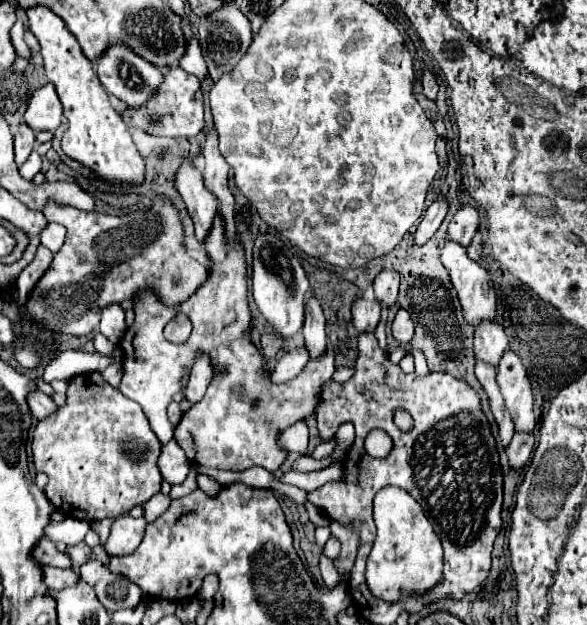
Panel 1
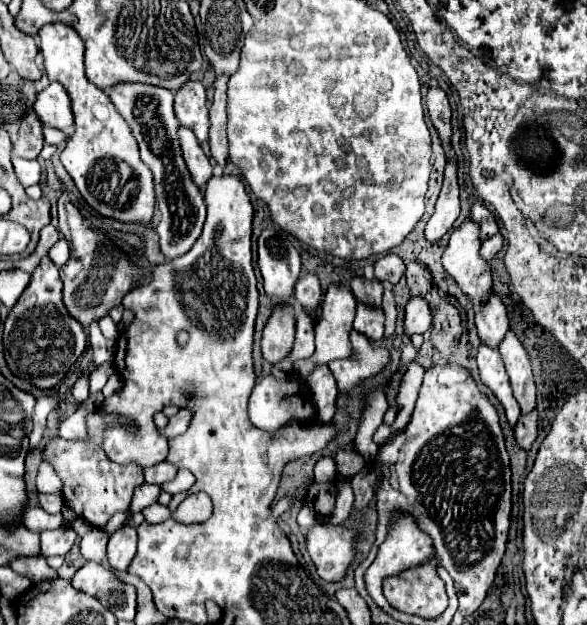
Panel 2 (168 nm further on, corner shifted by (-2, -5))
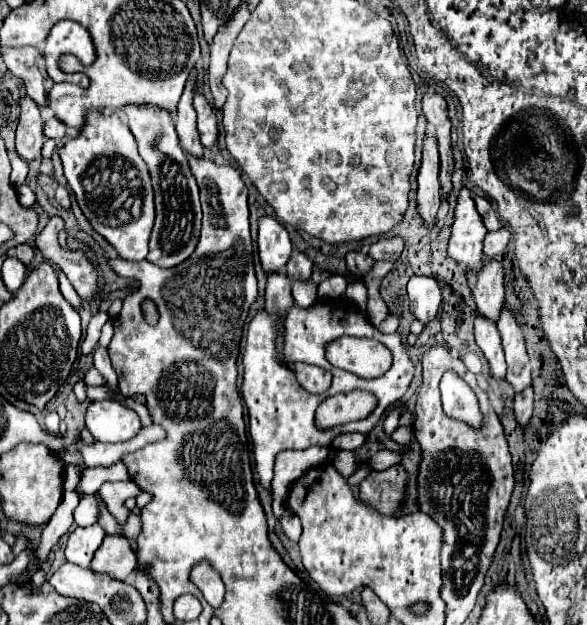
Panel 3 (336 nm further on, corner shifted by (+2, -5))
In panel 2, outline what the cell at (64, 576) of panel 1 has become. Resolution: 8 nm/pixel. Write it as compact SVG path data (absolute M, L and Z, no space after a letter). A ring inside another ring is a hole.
M15 557L9 567L15 571L15 573L21 573L21 575L27 575L29 579L33 579L35 583L47 579L47 577L55 577L57 571L51 569L47 565L47 561L43 557Z

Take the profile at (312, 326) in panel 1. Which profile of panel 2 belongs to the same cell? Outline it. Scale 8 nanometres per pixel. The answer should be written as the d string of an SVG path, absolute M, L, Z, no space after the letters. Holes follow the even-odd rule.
M313 273L301 275L299 281L295 283L293 297L305 311L315 315L315 311L319 307L319 301L321 301L321 287L319 287L317 275L313 275Z

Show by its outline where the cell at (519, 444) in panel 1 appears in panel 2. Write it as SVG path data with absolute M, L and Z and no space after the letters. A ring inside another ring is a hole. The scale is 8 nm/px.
M537 411L519 415L519 421L515 425L515 439L517 439L519 447L529 451L535 437L537 437Z

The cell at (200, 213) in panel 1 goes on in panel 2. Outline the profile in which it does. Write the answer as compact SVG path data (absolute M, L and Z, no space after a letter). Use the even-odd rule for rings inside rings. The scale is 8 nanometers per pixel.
M179 127L179 141L181 141L185 163L187 163L189 171L191 171L191 175L193 175L195 183L199 183L199 189L203 189L207 179L213 175L211 161L203 153L197 137L193 135L193 131L189 127Z

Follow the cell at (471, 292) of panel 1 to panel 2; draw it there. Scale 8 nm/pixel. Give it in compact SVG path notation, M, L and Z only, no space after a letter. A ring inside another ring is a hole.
M467 219L451 233L449 245L443 253L445 271L457 281L463 293L473 299L474 305L487 299L493 283L491 265L479 255L479 247L479 225Z

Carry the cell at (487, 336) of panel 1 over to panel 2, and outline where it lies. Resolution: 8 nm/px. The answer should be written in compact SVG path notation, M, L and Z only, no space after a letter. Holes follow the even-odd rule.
M491 291L487 301L479 303L475 313L475 327L479 331L481 341L495 349L503 341L503 335L509 331L507 309L503 305L503 299L495 291Z

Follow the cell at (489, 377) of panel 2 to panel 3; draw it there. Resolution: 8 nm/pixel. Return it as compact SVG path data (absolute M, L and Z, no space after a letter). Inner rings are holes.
M477 317L475 319L475 343L483 351L489 363L491 377L497 381L503 379L505 377L505 357L503 357L497 325L485 317Z

